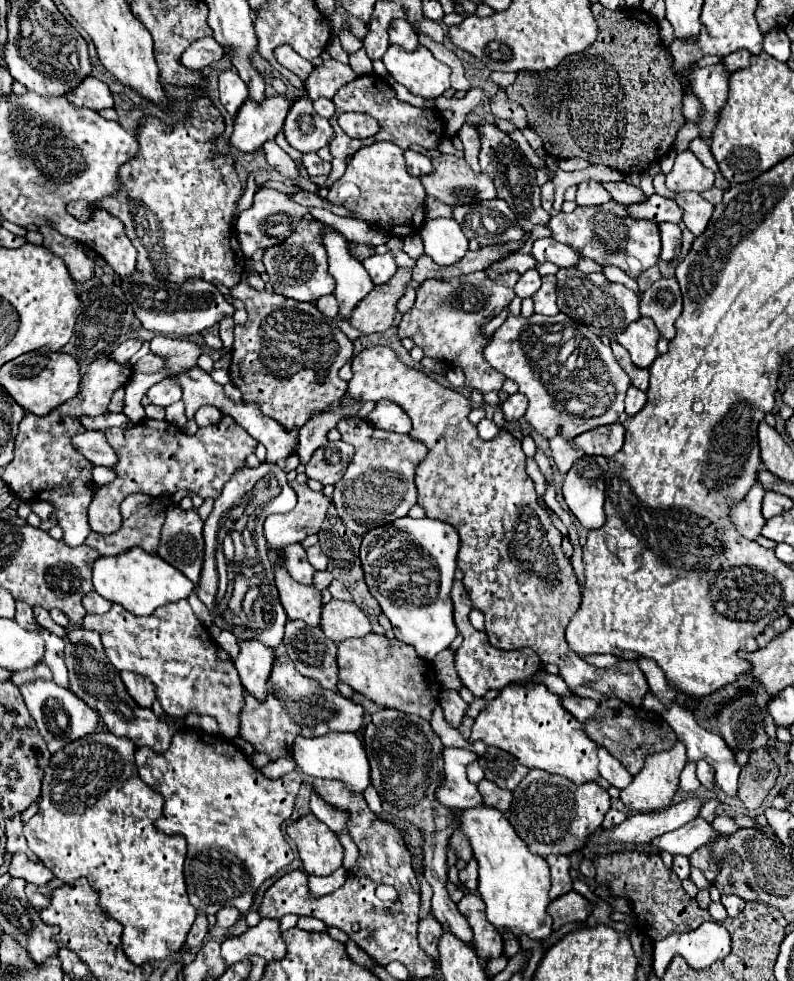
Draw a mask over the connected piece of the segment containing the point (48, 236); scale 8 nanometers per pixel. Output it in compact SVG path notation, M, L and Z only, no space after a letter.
M40 226L40 232L44 234L44 246L48 244L50 250L64 260L70 276L76 282L86 282L86 280L94 278L94 262L90 258L86 258L84 250L78 242L72 242L70 238L58 234L50 226Z

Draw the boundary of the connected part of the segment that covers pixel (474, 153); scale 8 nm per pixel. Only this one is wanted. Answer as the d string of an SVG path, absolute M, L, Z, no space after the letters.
M464 124L458 132L460 140L464 142L464 160L470 164L470 168L474 172L480 172L480 166L478 166L478 152L480 152L480 136L476 132L474 126L470 124Z

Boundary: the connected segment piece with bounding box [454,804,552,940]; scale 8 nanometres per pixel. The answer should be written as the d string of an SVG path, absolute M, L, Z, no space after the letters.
M480 804L478 808L466 808L462 812L454 810L454 820L458 820L456 830L470 840L472 854L478 862L478 892L486 904L486 918L494 928L510 928L514 936L528 934L532 940L548 938L552 934L552 918L546 912L550 902L550 868L546 860L526 848L526 842L514 832L498 808Z

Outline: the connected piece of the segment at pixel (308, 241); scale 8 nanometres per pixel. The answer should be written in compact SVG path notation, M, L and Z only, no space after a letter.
M304 220L298 224L292 236L288 236L282 244L276 244L264 252L264 266L266 274L270 276L270 284L274 292L294 298L300 302L316 302L318 298L334 292L334 278L328 272L326 250L320 242L320 228L324 224L318 220Z

